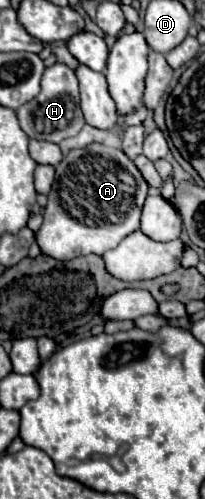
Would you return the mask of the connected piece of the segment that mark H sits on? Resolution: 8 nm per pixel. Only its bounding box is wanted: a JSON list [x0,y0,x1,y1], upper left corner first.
[17,64,85,144]

